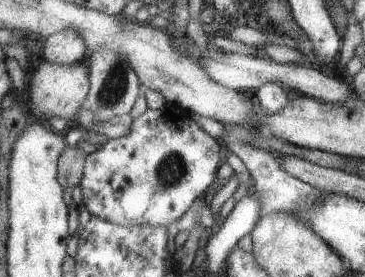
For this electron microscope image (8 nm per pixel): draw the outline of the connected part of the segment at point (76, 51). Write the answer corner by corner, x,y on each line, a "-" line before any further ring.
70,29
61,30
47,37
44,45
45,61
56,64
83,63
89,54
85,38

